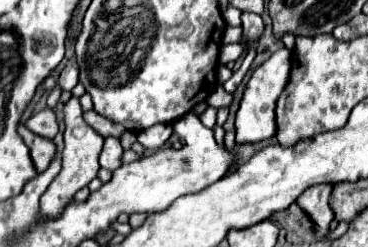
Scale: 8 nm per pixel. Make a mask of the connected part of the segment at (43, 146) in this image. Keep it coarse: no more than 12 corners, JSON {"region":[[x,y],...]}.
{"region":[[25,125],[19,135],[31,145],[31,159],[41,173],[55,155],[55,143],[33,135]]}

